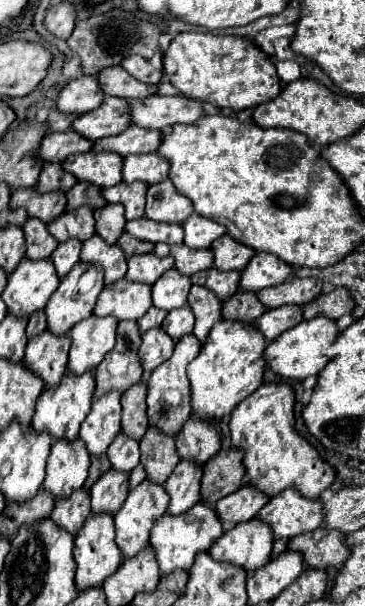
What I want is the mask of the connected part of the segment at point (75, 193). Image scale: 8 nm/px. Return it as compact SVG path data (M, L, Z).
M83 181L67 191L67 211L73 211L81 205L91 205L93 209L99 209L105 203L107 201L103 201L101 189L95 189L95 185L83 185Z

